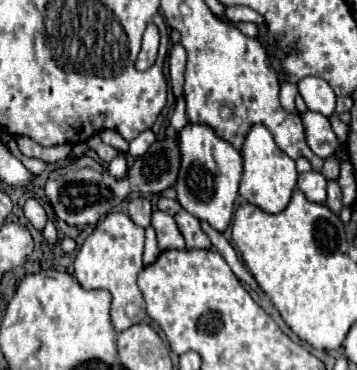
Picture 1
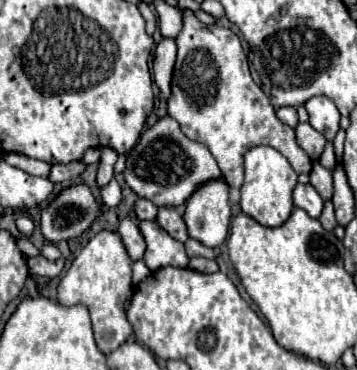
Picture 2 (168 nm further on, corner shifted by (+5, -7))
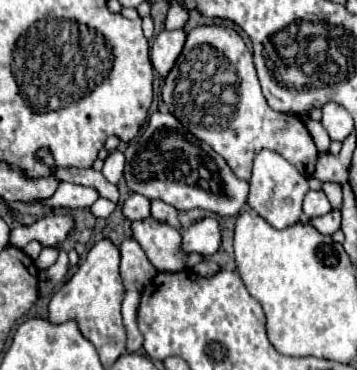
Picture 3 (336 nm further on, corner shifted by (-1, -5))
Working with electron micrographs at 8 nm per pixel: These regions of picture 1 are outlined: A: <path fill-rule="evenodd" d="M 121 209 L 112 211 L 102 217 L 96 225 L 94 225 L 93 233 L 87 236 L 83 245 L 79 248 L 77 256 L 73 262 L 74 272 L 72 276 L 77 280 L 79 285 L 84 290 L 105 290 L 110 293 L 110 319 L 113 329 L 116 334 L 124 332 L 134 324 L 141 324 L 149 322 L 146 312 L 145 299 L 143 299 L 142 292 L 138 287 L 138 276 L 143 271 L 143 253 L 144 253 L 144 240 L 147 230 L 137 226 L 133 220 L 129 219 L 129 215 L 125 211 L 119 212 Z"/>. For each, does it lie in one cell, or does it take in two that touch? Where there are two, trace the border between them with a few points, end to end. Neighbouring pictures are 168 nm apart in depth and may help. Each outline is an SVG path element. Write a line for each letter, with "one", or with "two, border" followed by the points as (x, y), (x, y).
A: one

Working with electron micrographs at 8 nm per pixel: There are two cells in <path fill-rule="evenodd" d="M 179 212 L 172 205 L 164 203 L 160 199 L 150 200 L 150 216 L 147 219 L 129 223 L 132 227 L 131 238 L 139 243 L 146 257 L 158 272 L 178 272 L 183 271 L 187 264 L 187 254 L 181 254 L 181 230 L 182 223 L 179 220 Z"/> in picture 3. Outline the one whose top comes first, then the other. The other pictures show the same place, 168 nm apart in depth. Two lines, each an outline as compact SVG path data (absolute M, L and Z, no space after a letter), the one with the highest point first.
M160 199L150 200L150 216L152 216L153 219L180 229L182 223L178 215L179 212L175 207L172 207L172 205L168 205L168 203L164 203L164 201Z
M151 217L129 223L131 238L139 243L158 272L183 271L187 254L181 254L181 230Z

